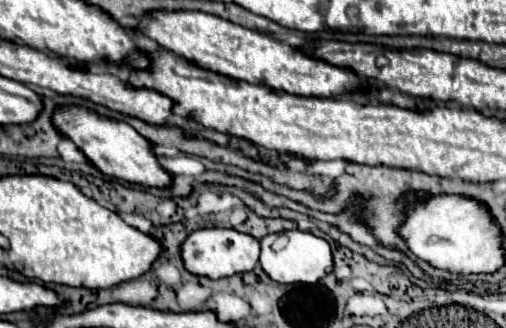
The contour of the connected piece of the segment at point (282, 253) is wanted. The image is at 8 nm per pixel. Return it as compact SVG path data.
M284 231L284 233L272 233L260 239L260 267L264 273L276 281L276 283L316 283L324 277L326 267L332 265L332 251L330 245L304 231Z

